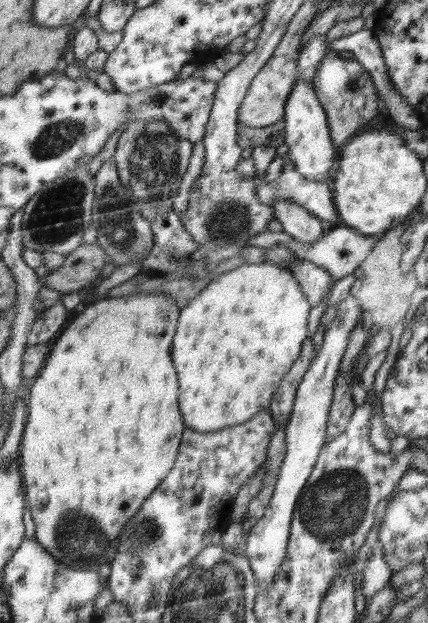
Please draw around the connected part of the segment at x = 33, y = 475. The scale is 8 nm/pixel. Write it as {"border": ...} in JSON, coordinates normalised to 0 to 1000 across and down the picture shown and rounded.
{"border":[[[327,469],[224,482],[206,490],[192,502],[161,510],[147,525],[145,536],[126,549],[124,560],[114,565],[93,602],[65,616],[65,637],[58,640],[63,674],[42,732],[51,740],[51,762],[58,764],[61,783],[68,791],[70,822],[82,841],[79,862],[131,899],[145,900],[145,905],[154,905],[164,912],[229,917],[234,909],[255,907],[266,899],[266,889],[280,876],[276,867],[280,854],[308,835],[318,819],[336,809],[336,803],[348,799],[346,793],[357,793],[364,782],[407,748],[432,689],[421,657],[416,657],[421,624],[402,578],[404,539],[421,499],[411,482],[369,469]]]}

